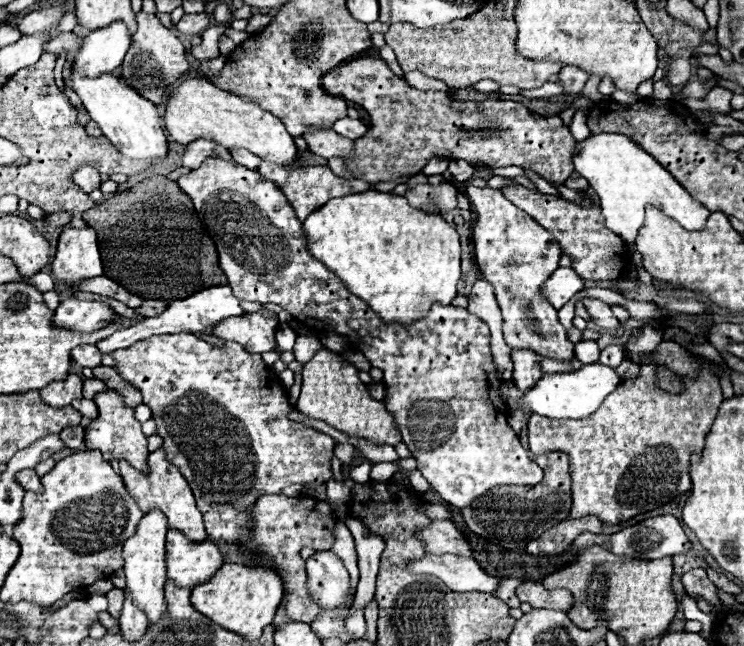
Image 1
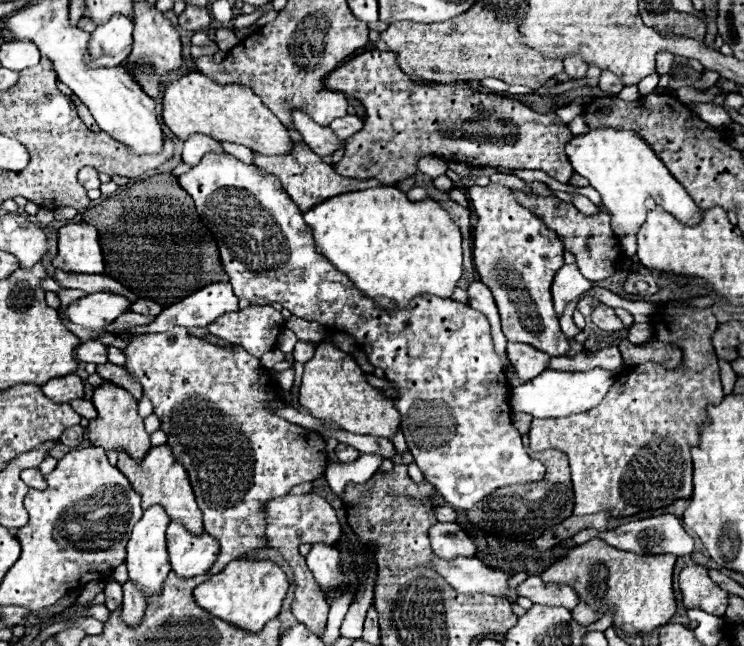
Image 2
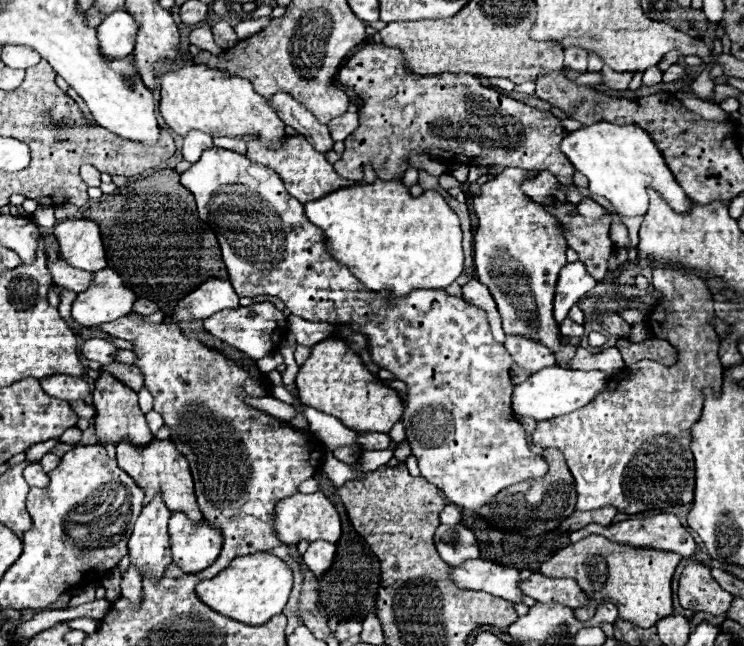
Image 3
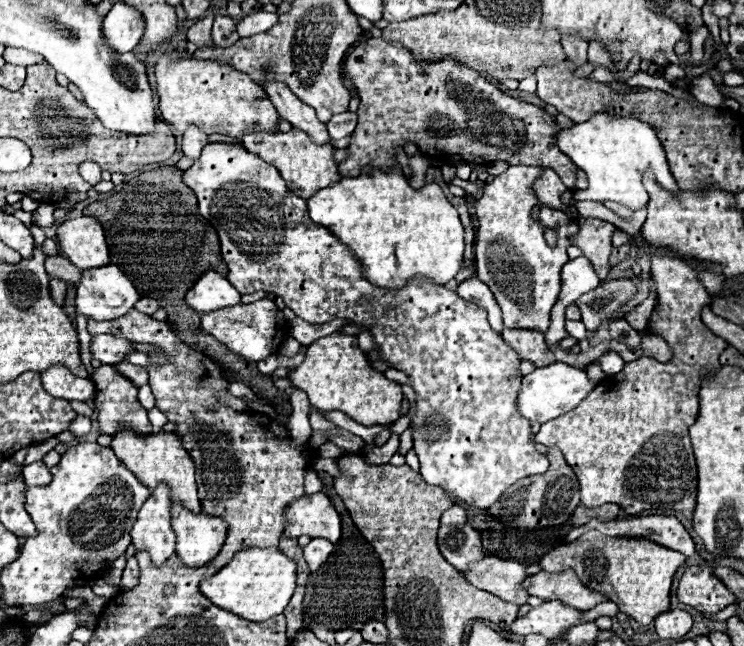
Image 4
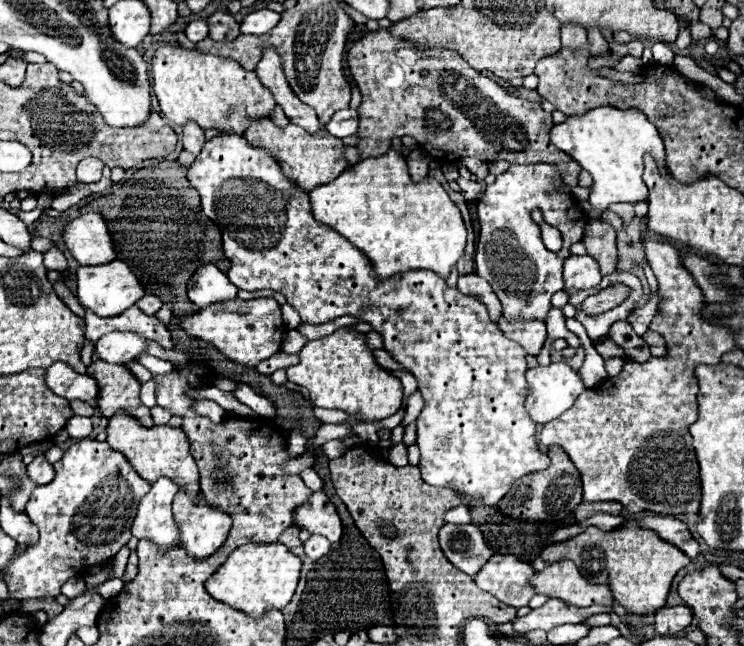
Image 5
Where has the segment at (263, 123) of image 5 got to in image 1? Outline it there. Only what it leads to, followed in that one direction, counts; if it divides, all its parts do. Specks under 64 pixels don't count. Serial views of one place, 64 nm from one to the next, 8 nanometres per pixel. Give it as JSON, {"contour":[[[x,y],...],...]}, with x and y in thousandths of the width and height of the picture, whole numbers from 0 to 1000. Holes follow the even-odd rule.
{"contour":[[[352,248],[352,251],[349,251],[347,266],[349,266],[358,279],[366,279],[366,282],[374,285],[374,291],[382,297],[382,303],[387,307],[387,313],[395,319],[398,334],[401,334],[406,344],[409,344],[409,337],[411,337],[417,328],[422,328],[425,322],[435,319],[441,310],[446,310],[446,307],[452,307],[452,303],[481,300],[481,297],[497,291],[499,286],[503,286],[512,297],[526,297],[534,286],[546,283],[551,276],[551,272],[548,272],[536,276],[530,282],[495,283],[489,279],[465,279],[465,276],[454,276],[441,257],[406,257],[406,260],[384,263],[382,257],[368,254],[368,251],[360,251],[360,248]]]}

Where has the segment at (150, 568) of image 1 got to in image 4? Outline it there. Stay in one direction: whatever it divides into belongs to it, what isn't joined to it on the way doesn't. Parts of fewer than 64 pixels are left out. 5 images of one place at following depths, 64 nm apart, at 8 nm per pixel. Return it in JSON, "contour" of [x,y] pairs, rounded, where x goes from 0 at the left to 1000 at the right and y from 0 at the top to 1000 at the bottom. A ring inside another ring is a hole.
{"contour":[[[218,746],[191,780],[175,824],[183,851],[196,848],[207,873],[218,873],[226,861],[234,858],[237,827],[228,814],[228,783],[228,752]]]}

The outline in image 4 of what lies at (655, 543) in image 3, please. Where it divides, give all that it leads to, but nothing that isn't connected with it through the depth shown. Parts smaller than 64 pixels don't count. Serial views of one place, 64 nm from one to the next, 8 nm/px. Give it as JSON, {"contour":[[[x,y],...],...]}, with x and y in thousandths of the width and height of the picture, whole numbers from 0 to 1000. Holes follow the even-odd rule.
{"contour":[[[863,799],[863,802],[825,802],[825,805],[806,805],[796,802],[790,811],[769,817],[758,839],[780,833],[790,820],[806,820],[815,830],[866,830],[882,842],[895,848],[911,851],[919,861],[935,858],[935,842],[927,833],[925,820],[909,799]]]}

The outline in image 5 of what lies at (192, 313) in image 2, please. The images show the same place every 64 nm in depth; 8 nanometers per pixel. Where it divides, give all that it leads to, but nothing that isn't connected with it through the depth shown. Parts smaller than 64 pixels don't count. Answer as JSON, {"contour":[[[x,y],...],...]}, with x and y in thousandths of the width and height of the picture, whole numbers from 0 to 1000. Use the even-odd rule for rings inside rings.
{"contour":[[[274,409],[255,430],[253,461],[258,467],[263,467],[269,477],[274,477],[285,467],[317,464],[320,446],[315,446],[315,440],[309,440],[306,427],[301,421],[296,421],[288,409]]]}

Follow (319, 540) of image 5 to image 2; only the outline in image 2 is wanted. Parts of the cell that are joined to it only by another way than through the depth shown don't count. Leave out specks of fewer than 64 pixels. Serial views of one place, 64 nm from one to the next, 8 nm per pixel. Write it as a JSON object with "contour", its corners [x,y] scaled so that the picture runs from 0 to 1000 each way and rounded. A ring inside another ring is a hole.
{"contour":[[[422,842],[419,851],[411,858],[411,873],[435,916],[449,916],[462,904],[462,892],[454,870],[457,854],[449,845]]]}

